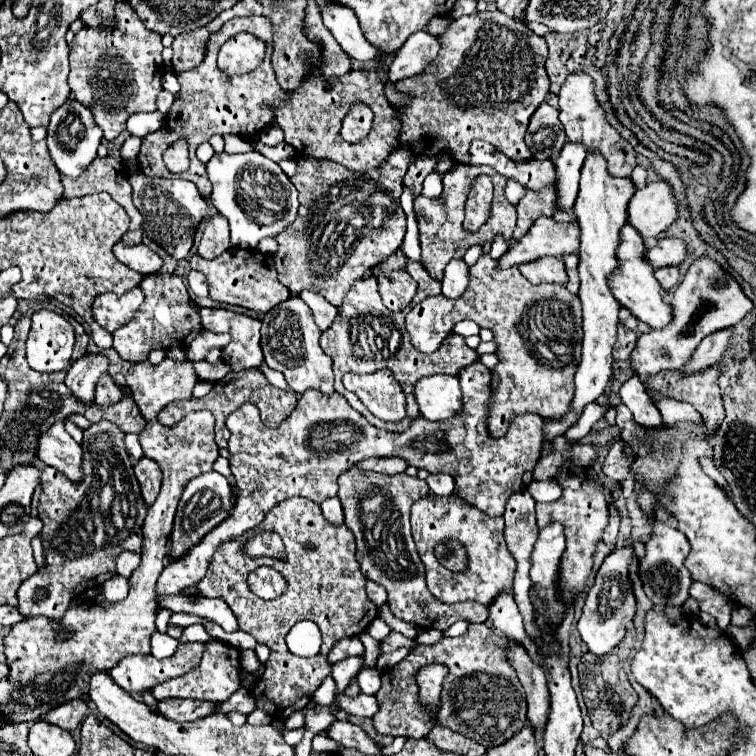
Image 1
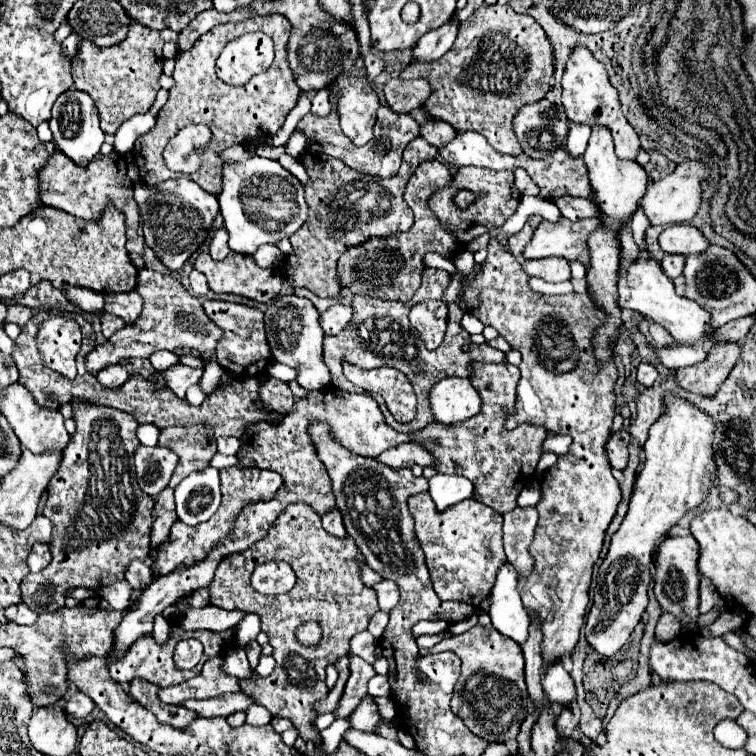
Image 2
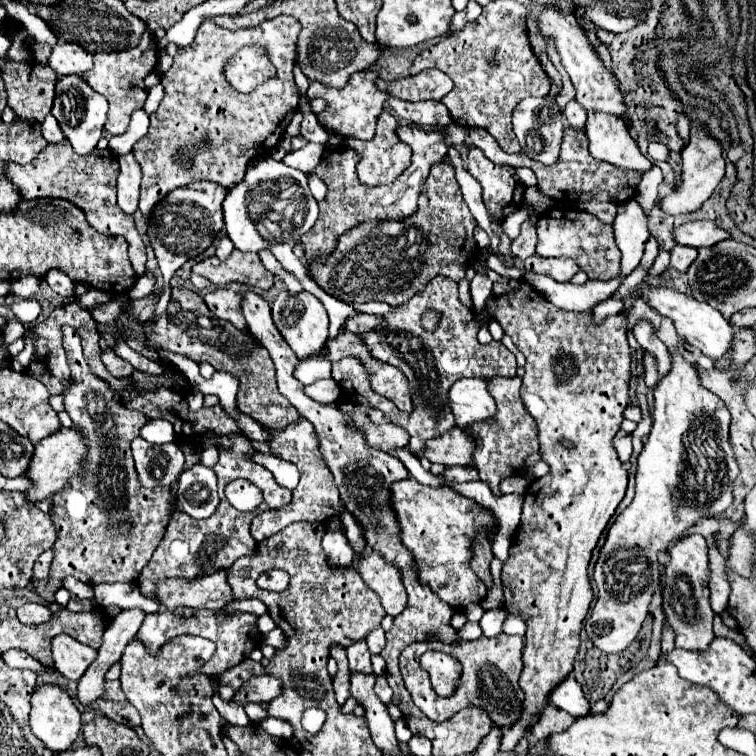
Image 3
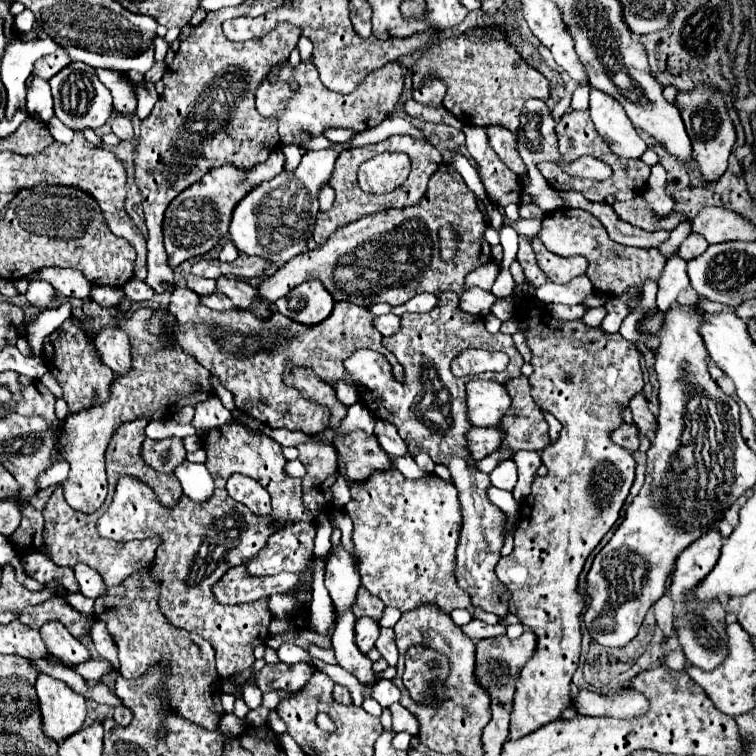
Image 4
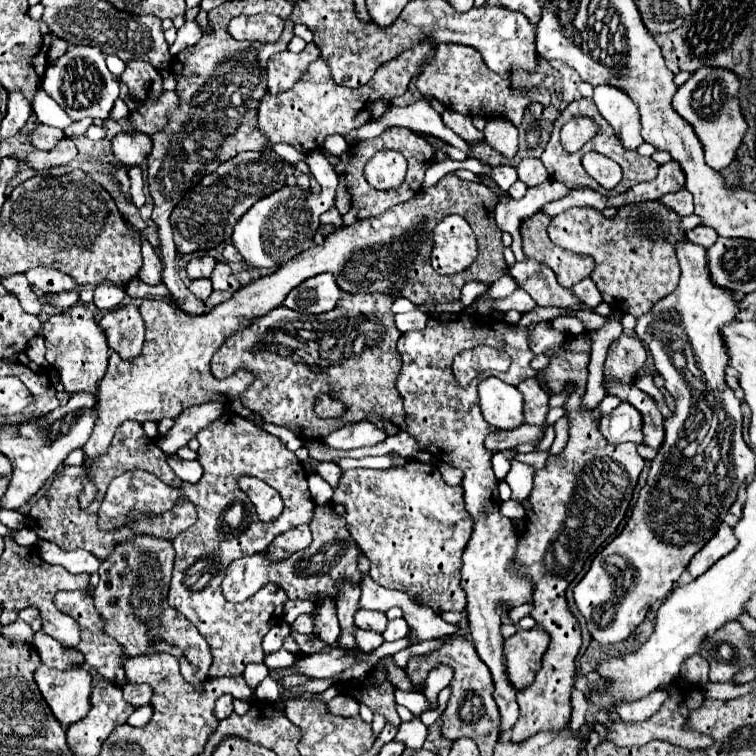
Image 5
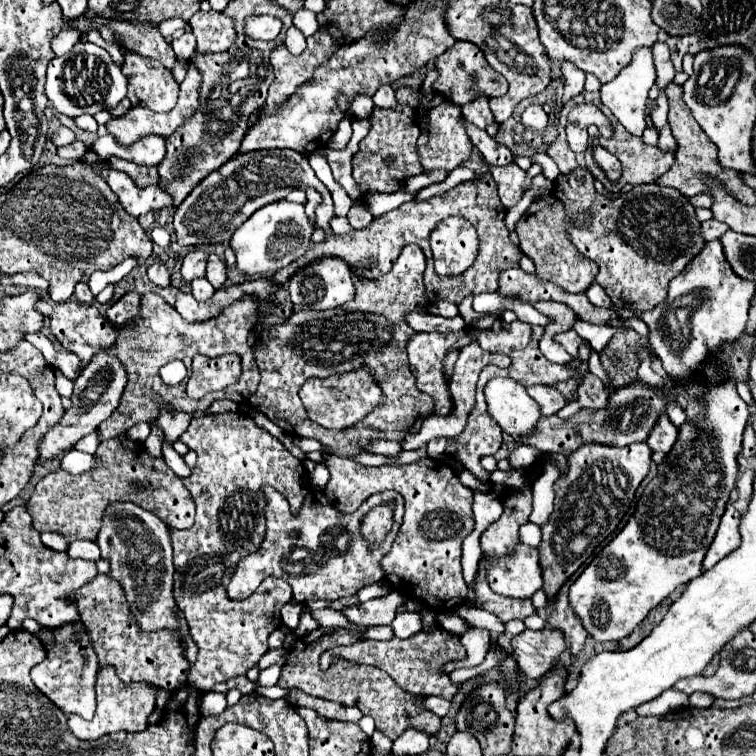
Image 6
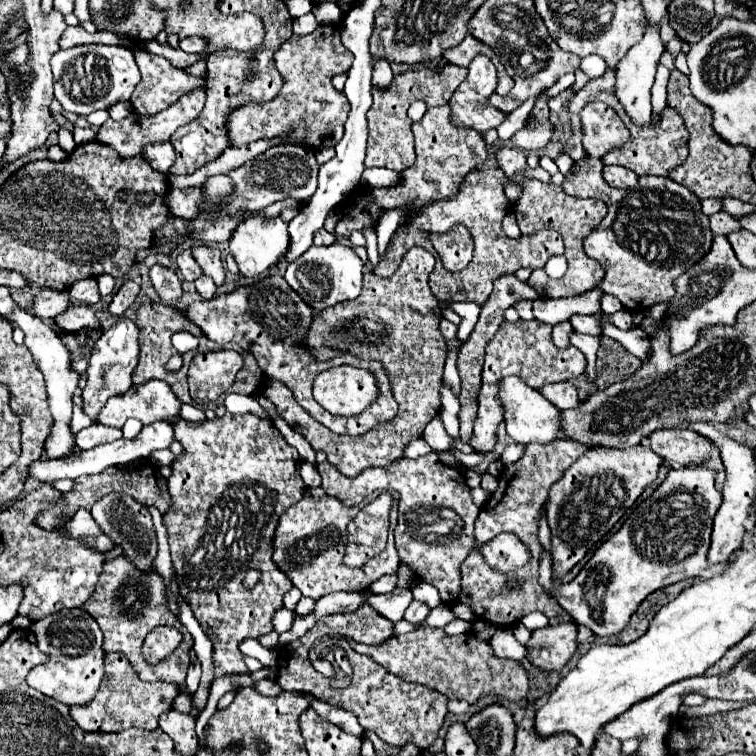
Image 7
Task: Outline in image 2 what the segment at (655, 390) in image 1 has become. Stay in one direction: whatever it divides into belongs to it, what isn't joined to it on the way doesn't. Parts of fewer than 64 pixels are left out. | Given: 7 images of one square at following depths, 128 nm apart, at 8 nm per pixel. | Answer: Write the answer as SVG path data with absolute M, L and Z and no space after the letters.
M734 342L716 344L710 348L704 362L676 370L676 384L700 396L714 396L720 384L728 378L732 366L740 356L740 346Z

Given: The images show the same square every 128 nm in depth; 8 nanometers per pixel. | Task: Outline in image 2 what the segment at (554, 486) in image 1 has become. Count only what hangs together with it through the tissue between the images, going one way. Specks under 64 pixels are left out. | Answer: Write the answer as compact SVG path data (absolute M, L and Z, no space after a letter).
M532 486L532 488L524 488L518 496L518 506L530 506L530 504L538 504L542 498L542 492L540 492L540 486Z

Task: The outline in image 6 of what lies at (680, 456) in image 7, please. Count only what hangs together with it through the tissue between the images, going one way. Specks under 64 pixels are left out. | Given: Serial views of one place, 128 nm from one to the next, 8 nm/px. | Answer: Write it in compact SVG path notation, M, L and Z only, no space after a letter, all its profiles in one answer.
M664 414L664 416L660 416L660 424L656 424L656 428L652 428L646 442L652 450L660 450L660 452L668 454L676 442L676 434L678 434L678 428Z

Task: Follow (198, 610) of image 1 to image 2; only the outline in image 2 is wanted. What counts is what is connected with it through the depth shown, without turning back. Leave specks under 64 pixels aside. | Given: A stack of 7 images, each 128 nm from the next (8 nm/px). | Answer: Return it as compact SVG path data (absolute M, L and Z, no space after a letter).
M246 614L236 626L236 642L240 646L246 646L248 642L256 640L256 636L260 634L260 618L256 614Z

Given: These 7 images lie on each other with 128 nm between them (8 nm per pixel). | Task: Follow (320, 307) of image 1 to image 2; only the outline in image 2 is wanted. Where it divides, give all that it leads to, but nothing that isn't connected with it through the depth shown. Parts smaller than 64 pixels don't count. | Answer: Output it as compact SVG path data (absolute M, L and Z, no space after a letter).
M334 304L320 314L320 326L326 334L340 334L348 326L350 316L352 316L352 310L348 306Z

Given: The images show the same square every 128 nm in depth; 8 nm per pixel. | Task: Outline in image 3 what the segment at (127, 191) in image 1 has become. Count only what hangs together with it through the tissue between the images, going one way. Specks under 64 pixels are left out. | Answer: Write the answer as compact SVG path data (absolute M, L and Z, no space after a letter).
M62 140L58 144L48 144L30 164L8 164L6 176L20 188L22 196L26 200L34 198L62 198L76 204L82 212L86 212L88 224L96 232L102 234L120 234L130 244L130 262L136 270L136 276L144 274L146 264L146 244L142 236L136 230L134 216L120 210L116 204L116 178L118 178L120 166L116 156L110 150L94 150L88 156L80 156L72 150L68 140Z

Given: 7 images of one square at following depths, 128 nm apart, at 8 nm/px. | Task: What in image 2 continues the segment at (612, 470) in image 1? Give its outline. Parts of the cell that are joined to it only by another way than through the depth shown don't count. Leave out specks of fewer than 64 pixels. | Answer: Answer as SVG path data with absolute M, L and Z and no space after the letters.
M620 430L620 432L610 436L610 440L606 444L606 456L608 456L608 462L614 470L626 468L626 464L628 464L628 442L630 442L630 434L626 430Z

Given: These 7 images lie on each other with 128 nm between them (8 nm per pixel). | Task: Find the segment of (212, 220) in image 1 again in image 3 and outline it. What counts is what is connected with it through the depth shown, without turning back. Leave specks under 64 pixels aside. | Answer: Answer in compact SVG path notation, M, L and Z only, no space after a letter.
M224 236L220 242L218 242L218 246L216 246L216 256L220 258L220 260L226 260L228 256L230 256L230 252L234 250L234 244L232 244L232 240L228 238L228 236Z

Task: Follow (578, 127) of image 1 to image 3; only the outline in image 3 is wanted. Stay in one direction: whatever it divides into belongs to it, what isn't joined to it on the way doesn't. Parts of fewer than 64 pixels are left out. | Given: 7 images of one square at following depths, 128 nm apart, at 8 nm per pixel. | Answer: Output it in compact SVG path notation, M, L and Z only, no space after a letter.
M544 6L544 10L540 12L540 30L556 44L556 50L562 58L562 66L566 68L566 72L572 80L572 86L576 90L574 100L580 102L580 106L586 112L608 112L608 114L620 116L620 120L624 120L624 126L630 128L632 120L630 120L630 114L628 114L628 108L626 108L626 102L624 102L624 94L620 92L618 82L616 82L610 66L590 46L586 36L580 30L576 30L568 24L566 14L562 14L554 6Z

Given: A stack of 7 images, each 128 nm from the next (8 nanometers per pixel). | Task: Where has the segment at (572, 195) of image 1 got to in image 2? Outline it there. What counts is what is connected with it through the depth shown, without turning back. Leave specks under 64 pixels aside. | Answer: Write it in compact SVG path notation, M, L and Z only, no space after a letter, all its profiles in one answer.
M570 124L570 132L568 132L568 138L566 138L566 152L572 156L572 158L578 158L584 154L586 150L586 144L588 144L588 138L590 138L590 128L584 126L584 124Z

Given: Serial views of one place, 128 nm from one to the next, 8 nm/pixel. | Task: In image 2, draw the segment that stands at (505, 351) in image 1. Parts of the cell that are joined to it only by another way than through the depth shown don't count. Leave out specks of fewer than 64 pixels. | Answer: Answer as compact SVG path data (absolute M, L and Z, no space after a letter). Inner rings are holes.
M496 240L488 244L488 256L480 264L480 272L472 278L464 294L464 306L474 314L484 326L492 326L498 334L522 354L520 380L516 386L516 406L506 428L516 428L522 422L530 422L546 428L548 432L568 434L572 446L568 454L558 456L558 462L544 472L542 478L542 500L536 504L538 528L534 542L530 544L530 554L536 560L534 570L528 578L518 580L518 590L526 610L536 610L542 620L542 656L544 666L556 662L564 654L572 654L580 628L584 624L586 606L590 602L588 590L592 584L592 566L602 550L604 534L616 514L620 502L620 484L612 476L610 462L606 460L606 440L610 434L614 418L614 382L618 370L614 358L610 358L602 368L594 362L592 354L592 334L602 324L604 314L596 310L588 294L566 294L566 296L546 296L538 294L528 286L528 274L522 270L520 262L506 252ZM424 300L414 304L408 318L428 350L440 346L448 324L448 306L442 300Z

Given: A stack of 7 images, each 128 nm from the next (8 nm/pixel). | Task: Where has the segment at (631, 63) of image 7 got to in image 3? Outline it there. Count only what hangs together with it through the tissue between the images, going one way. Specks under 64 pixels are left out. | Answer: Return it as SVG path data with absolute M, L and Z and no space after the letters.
M588 112L586 136L588 150L596 160L638 174L646 174L648 168L652 168L650 160L642 156L636 140L628 134L626 126L612 114Z

